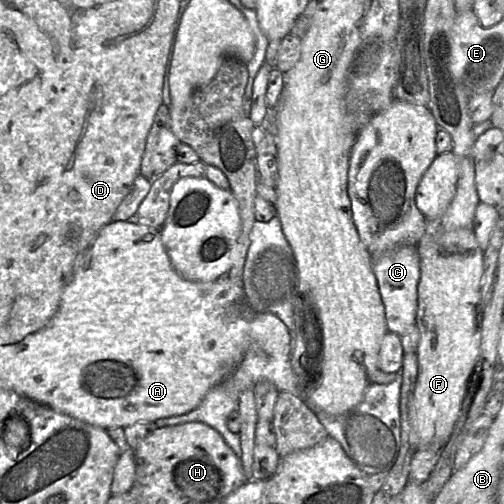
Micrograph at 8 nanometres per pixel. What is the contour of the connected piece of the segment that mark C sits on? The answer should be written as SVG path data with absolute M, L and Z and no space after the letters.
M401 245L373 260L373 271L385 308L387 330L403 336L416 325L420 258L417 246Z

